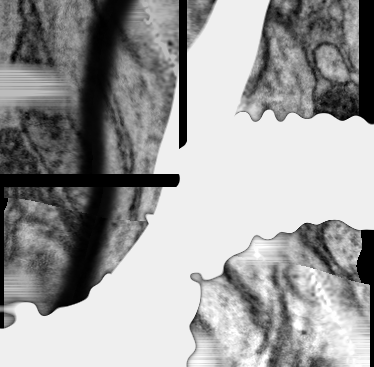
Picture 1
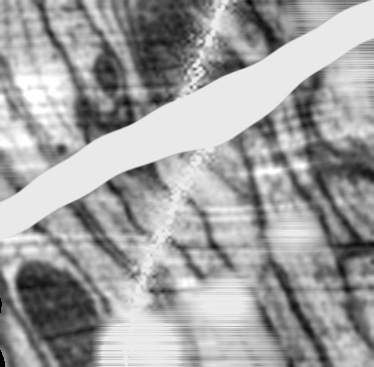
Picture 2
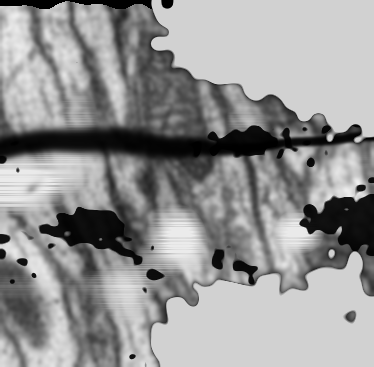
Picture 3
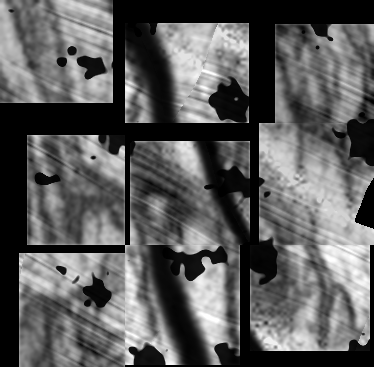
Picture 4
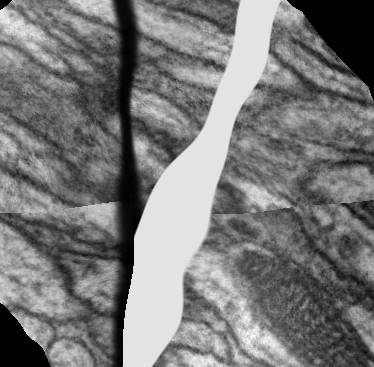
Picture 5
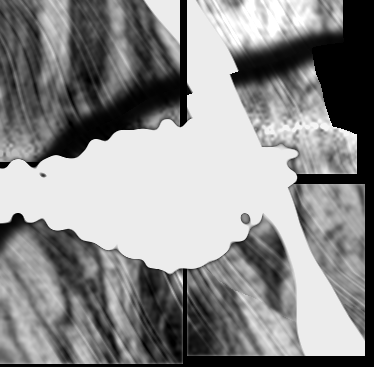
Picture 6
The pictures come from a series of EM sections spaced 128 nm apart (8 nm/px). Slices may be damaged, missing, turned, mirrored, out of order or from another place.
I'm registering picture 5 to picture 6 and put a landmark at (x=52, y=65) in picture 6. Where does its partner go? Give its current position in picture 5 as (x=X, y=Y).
(x=322, y=278)

